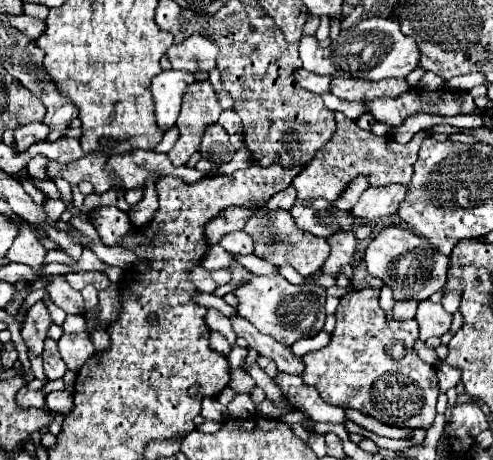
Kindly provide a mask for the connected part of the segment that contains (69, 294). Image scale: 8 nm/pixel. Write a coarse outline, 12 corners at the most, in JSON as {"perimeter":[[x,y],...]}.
{"perimeter":[[50,276],[46,292],[66,314],[84,314],[82,294],[64,276]]}

